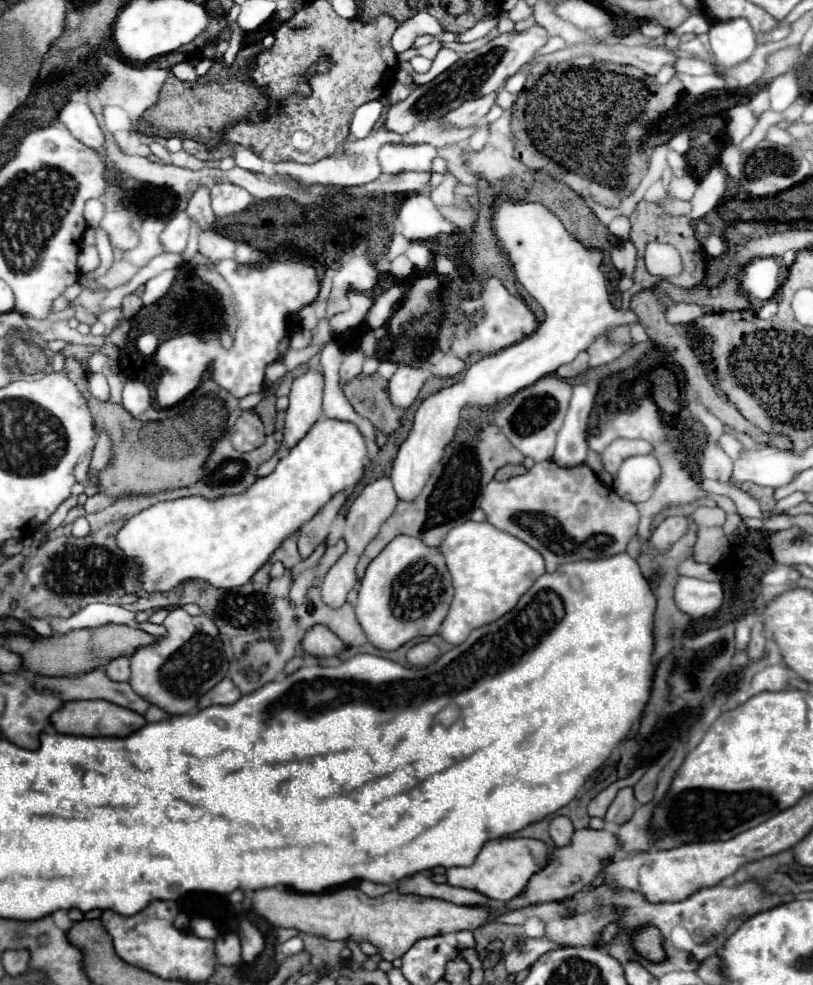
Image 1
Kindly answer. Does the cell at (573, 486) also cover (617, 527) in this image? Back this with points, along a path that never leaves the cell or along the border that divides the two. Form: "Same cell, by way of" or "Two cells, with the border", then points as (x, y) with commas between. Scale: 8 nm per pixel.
Same cell, by way of (600, 500)

